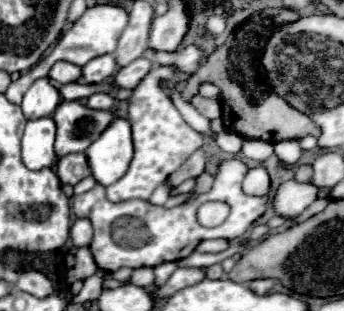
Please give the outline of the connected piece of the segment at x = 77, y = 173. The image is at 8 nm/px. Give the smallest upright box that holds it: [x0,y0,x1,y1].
[56,154,90,186]

